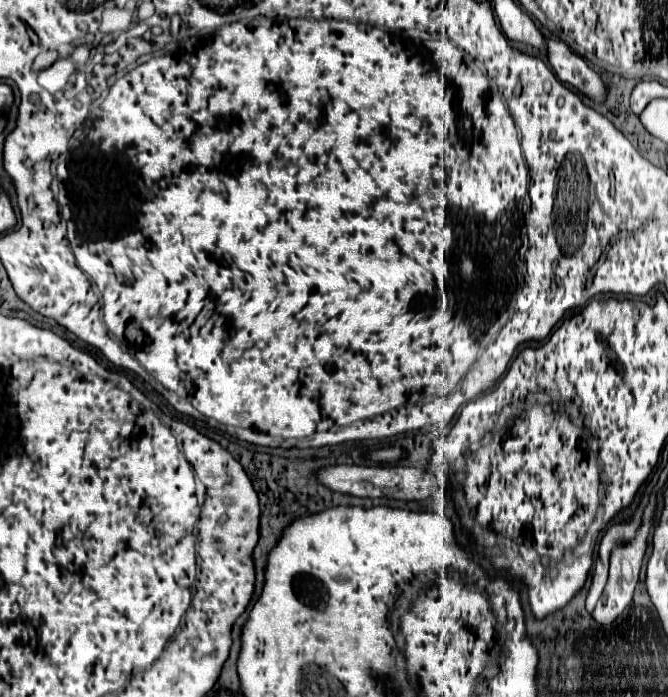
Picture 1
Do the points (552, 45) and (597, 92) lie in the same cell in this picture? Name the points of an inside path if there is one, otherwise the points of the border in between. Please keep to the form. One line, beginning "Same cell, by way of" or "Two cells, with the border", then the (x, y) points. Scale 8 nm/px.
Same cell, by way of (586, 73)

